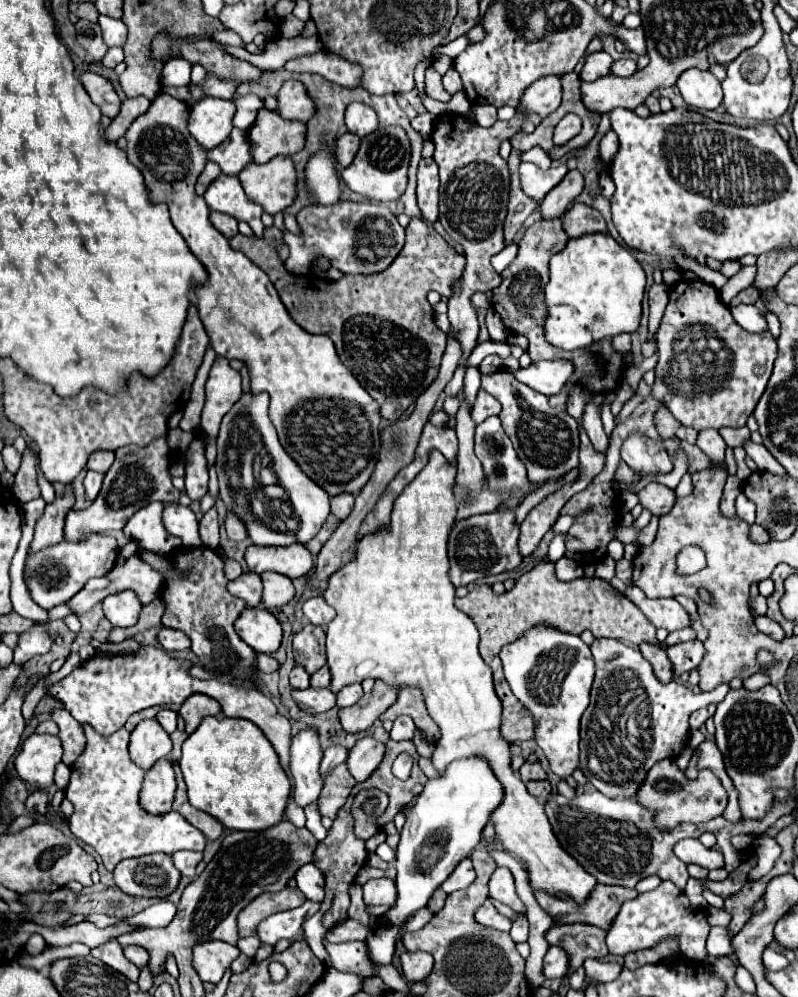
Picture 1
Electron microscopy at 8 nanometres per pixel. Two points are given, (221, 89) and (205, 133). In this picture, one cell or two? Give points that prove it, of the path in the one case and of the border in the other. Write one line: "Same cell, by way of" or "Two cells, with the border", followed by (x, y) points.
Two cells, with the border (191, 106), (195, 105), (195, 102), (202, 100), (204, 97), (234, 99)

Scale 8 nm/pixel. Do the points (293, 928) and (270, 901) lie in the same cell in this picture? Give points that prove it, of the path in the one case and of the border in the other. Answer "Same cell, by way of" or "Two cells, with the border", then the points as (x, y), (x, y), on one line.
Two cells, with the border (258, 937), (257, 928), (263, 920), (266, 920), (273, 914), (302, 906), (305, 898)

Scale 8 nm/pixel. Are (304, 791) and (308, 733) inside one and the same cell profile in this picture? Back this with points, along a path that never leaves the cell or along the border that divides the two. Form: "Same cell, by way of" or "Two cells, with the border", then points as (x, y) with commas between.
Same cell, by way of (299, 780)

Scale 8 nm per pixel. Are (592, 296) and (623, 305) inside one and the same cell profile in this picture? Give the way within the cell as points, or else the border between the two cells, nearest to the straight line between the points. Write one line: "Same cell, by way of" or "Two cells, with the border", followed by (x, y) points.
Same cell, by way of (608, 300)

